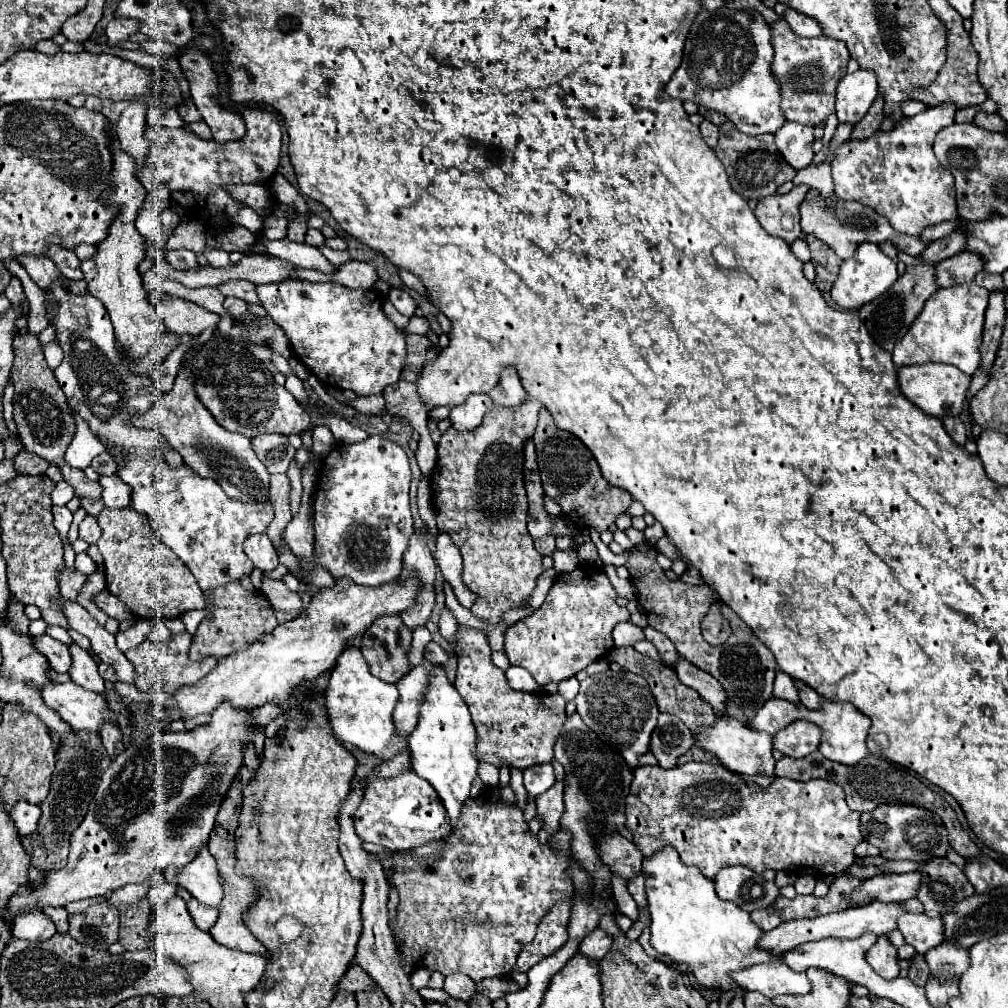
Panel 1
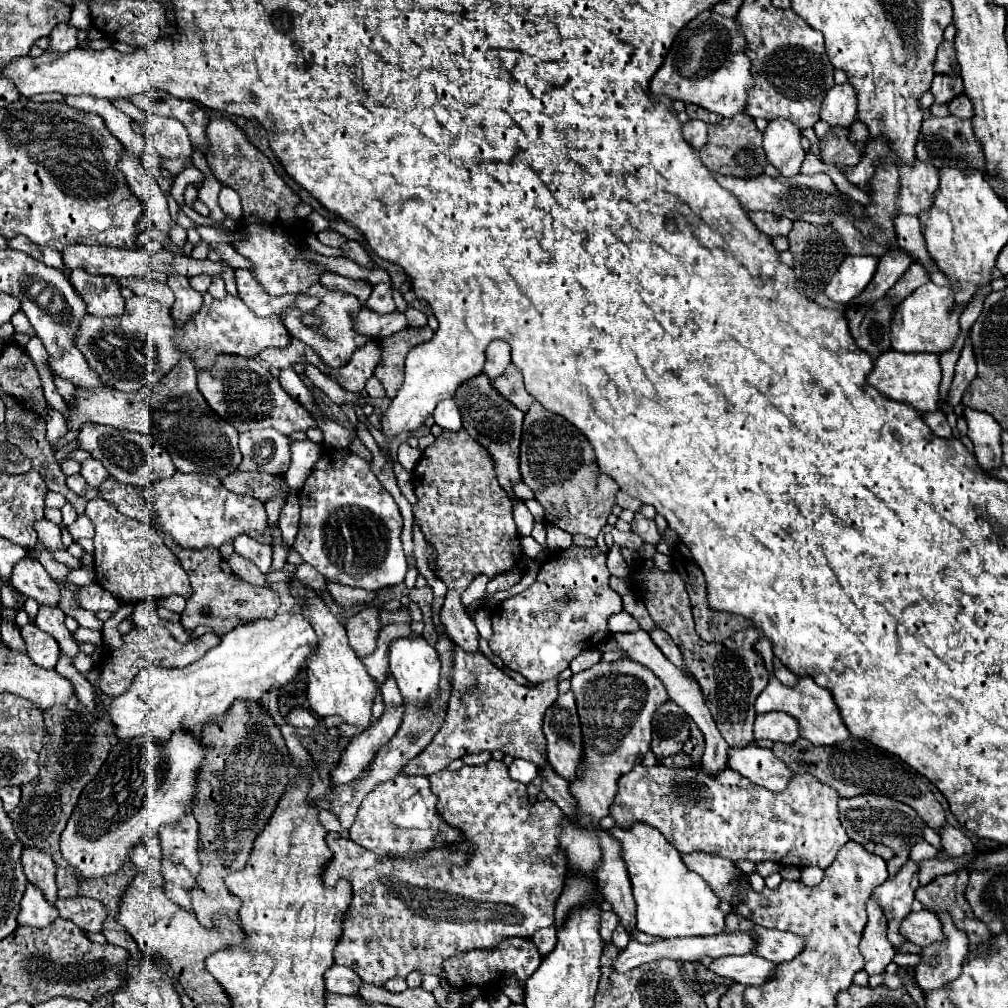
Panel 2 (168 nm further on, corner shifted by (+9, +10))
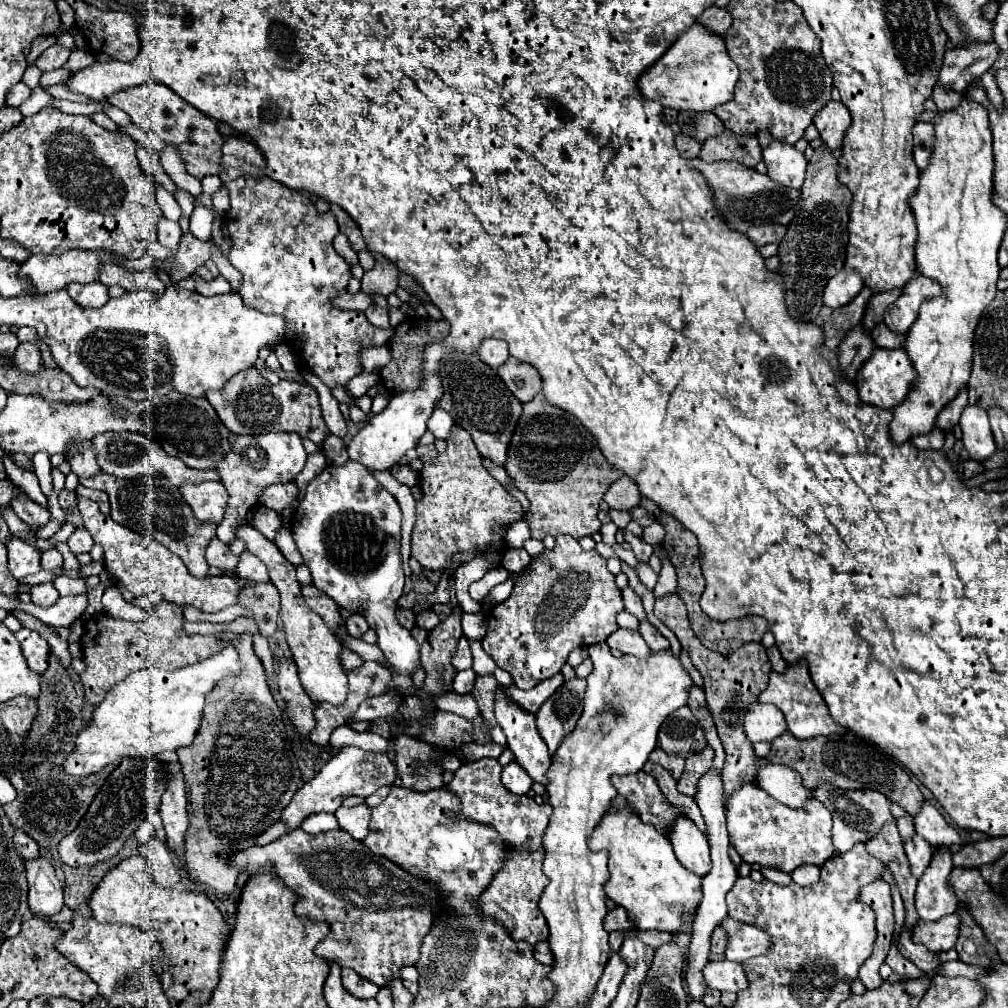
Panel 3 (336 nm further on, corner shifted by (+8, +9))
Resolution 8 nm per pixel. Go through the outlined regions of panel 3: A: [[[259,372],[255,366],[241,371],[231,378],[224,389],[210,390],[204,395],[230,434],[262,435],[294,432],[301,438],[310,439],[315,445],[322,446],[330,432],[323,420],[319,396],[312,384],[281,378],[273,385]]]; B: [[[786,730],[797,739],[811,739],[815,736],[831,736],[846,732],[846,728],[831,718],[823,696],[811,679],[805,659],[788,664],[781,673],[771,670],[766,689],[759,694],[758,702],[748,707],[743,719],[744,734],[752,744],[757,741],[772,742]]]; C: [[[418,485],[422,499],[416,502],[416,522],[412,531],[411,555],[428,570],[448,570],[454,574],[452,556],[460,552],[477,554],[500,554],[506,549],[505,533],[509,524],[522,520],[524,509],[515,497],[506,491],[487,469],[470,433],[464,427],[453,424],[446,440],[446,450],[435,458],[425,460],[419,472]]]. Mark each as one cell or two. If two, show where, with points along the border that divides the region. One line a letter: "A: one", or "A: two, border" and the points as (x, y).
A: one
B: two, border (757, 702), (774, 704), (782, 712), (787, 729)
C: one

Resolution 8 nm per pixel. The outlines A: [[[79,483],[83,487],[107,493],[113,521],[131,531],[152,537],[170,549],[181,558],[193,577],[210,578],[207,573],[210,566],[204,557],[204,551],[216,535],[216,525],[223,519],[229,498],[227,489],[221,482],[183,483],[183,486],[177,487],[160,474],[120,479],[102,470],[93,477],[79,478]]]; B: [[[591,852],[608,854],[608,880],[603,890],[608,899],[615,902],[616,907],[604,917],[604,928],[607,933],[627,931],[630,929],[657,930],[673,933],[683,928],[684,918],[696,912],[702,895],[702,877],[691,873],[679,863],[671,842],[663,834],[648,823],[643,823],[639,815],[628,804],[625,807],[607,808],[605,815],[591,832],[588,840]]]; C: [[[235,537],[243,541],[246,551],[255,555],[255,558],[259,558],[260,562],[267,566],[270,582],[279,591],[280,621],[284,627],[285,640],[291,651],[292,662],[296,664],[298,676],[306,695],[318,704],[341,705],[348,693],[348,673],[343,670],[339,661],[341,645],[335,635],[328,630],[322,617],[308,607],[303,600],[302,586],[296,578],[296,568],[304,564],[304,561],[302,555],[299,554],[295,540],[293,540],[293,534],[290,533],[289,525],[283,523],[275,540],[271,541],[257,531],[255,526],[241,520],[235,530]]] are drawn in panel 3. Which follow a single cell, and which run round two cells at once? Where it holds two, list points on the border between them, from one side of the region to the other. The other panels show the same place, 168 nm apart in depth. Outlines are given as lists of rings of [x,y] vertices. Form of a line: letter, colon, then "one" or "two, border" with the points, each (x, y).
A: two, border (180, 487), (180, 494), (190, 507), (192, 513), (200, 520), (207, 520), (216, 524)
B: two, border (616, 906), (620, 905), (626, 911), (628, 917), (637, 928)
C: two, border (274, 541), (278, 550), (295, 568)

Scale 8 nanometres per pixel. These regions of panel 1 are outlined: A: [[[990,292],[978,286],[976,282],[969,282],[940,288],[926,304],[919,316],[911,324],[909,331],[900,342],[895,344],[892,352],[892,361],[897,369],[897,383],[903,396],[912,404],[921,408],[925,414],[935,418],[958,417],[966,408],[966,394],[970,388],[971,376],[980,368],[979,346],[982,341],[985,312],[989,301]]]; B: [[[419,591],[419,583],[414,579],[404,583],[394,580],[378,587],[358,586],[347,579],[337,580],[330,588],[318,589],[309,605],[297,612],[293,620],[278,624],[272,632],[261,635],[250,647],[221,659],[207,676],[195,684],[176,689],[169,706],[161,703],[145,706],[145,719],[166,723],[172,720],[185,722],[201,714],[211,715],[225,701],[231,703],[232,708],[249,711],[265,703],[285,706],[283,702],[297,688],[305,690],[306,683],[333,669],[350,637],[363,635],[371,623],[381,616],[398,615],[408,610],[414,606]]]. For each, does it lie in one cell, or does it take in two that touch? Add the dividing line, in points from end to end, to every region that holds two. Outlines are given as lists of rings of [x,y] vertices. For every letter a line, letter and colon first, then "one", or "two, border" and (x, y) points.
A: two, border (896, 367), (926, 361), (941, 361), (955, 365), (966, 375), (970, 376)
B: one

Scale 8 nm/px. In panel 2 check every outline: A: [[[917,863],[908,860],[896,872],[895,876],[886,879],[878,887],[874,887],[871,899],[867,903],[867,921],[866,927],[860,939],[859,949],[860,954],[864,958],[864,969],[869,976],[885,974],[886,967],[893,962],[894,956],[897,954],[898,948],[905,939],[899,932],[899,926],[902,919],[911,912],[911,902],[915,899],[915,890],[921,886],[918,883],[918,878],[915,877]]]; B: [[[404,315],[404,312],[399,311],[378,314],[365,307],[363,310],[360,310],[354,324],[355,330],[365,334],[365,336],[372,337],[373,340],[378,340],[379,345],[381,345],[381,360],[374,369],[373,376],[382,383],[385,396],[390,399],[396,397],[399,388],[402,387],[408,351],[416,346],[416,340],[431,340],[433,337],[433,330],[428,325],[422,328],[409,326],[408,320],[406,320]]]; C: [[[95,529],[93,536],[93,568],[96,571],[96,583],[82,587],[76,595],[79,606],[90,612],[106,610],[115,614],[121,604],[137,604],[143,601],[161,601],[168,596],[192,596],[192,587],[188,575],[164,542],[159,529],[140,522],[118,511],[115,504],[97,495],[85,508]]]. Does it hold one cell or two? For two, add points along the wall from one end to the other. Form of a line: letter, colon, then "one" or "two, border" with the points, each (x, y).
A: two, border (870, 900), (881, 910), (886, 925), (887, 939), (895, 948)
B: two, border (409, 327), (400, 329), (396, 333), (381, 337), (378, 340)
C: two, border (96, 583), (109, 591), (121, 603)

